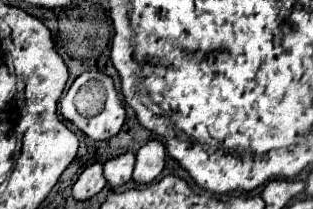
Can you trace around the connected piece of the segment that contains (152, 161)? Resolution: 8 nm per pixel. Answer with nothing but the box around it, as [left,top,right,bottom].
[132,139,166,185]

